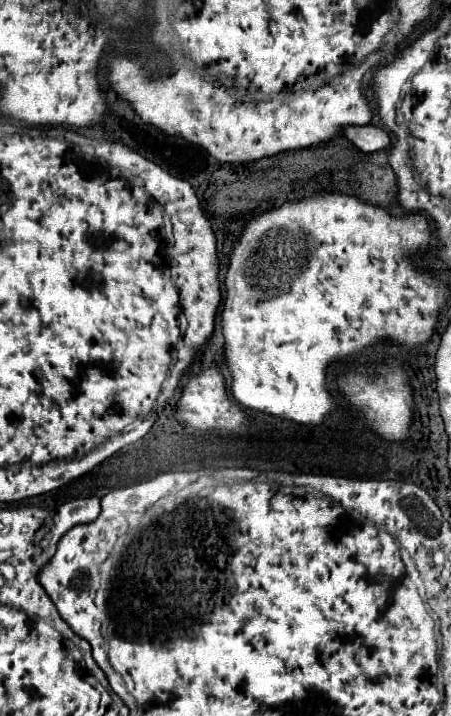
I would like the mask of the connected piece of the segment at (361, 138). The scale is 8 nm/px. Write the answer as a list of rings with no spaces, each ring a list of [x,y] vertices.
[[[365,125],[365,127],[347,127],[343,131],[343,135],[353,141],[361,151],[365,153],[375,153],[375,151],[383,151],[391,145],[391,137],[385,129],[381,127],[373,127],[373,125]]]

